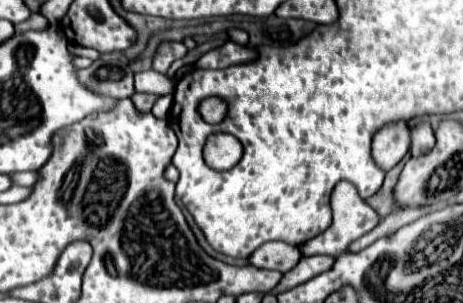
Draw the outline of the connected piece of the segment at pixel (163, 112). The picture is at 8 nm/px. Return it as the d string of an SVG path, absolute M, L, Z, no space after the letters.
M164 95L164 97L160 97L160 101L156 101L156 105L152 107L152 113L158 119L166 119L170 107L172 107L172 95Z

